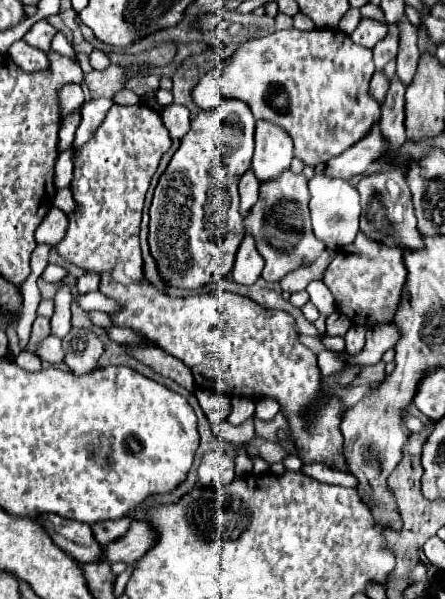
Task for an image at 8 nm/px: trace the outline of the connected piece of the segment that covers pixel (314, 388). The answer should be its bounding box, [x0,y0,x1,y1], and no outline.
[36,104,348,472]

